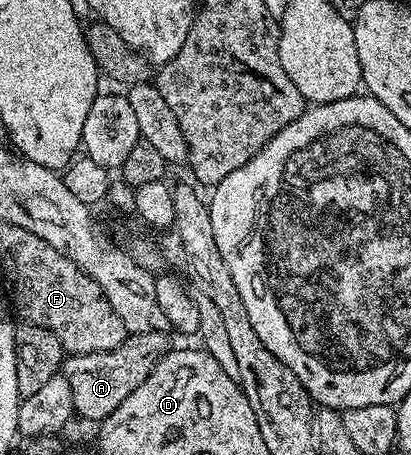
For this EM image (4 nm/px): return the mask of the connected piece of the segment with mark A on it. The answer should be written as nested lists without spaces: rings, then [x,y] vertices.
[[[137,332],[129,335],[121,347],[109,352],[91,352],[85,356],[69,355],[62,365],[62,372],[70,382],[70,390],[76,407],[75,415],[99,422],[105,420],[110,414],[114,414],[114,410],[118,410],[118,406],[122,406],[122,402],[126,402],[126,398],[130,398],[130,394],[138,390],[142,382],[146,382],[150,370],[154,370],[154,366],[170,351],[168,338],[170,338],[168,332]]]

